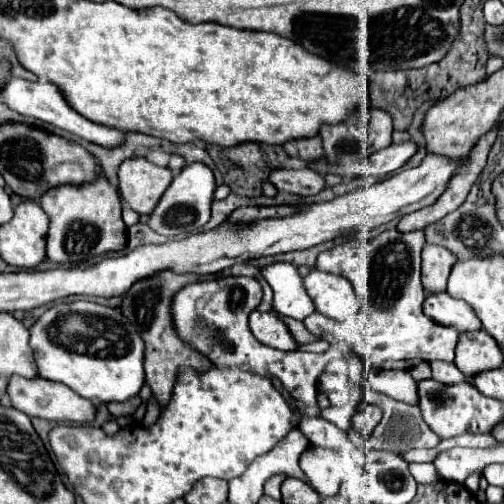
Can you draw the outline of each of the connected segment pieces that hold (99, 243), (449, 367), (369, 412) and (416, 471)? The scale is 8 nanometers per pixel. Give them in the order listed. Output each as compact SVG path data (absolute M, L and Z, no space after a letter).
M98 175L92 183L60 185L46 191L40 199L40 207L50 217L46 255L54 263L78 265L110 251L122 251L126 247L126 225L122 221L118 189L102 175Z
M430 363L432 365L432 379L442 385L458 385L466 381L462 371L454 363Z
M368 405L364 411L360 411L360 413L354 415L352 425L354 425L354 429L356 429L364 439L368 439L368 437L372 435L374 427L380 423L380 417L382 417L382 411L380 411L378 407L374 407L374 405Z
M412 463L410 473L422 485L434 485L434 483L442 481L442 477L438 475L438 471L436 471L436 467L432 463Z

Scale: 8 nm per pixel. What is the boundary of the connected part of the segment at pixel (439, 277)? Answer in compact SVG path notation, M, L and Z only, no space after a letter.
M424 245L422 249L422 285L428 293L446 291L446 281L456 255L440 245Z

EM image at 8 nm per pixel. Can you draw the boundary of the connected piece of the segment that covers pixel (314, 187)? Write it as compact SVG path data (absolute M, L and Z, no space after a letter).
M310 167L272 171L270 183L278 191L286 191L286 193L292 193L292 195L302 195L302 197L316 195L326 187L324 175L320 175L318 171L314 171Z

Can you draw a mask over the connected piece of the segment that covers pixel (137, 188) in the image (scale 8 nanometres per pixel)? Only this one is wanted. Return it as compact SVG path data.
M144 157L126 159L118 169L122 199L140 215L152 213L162 193L172 183L172 171L158 167Z

